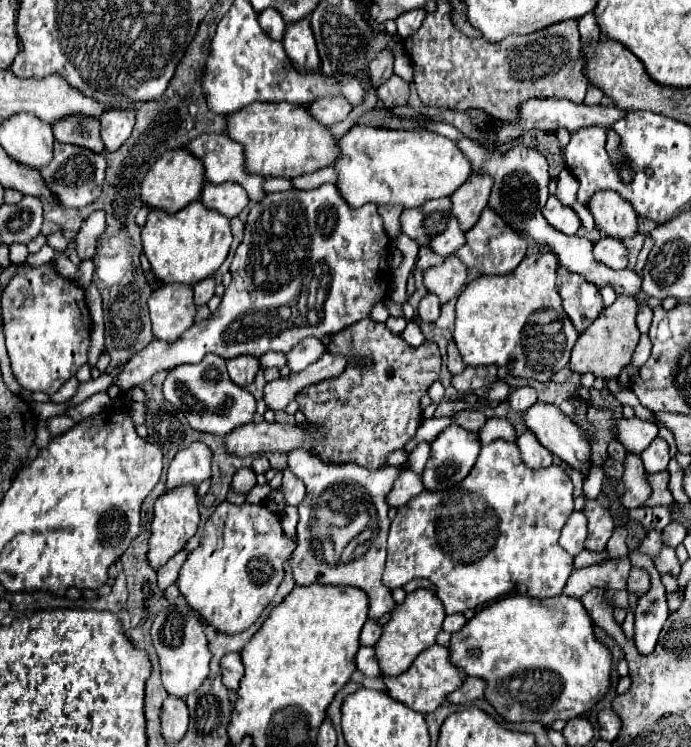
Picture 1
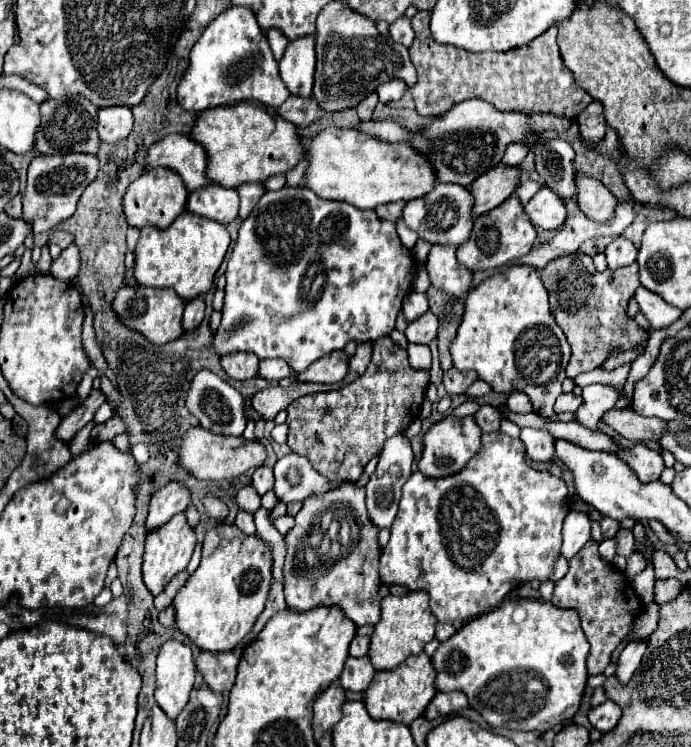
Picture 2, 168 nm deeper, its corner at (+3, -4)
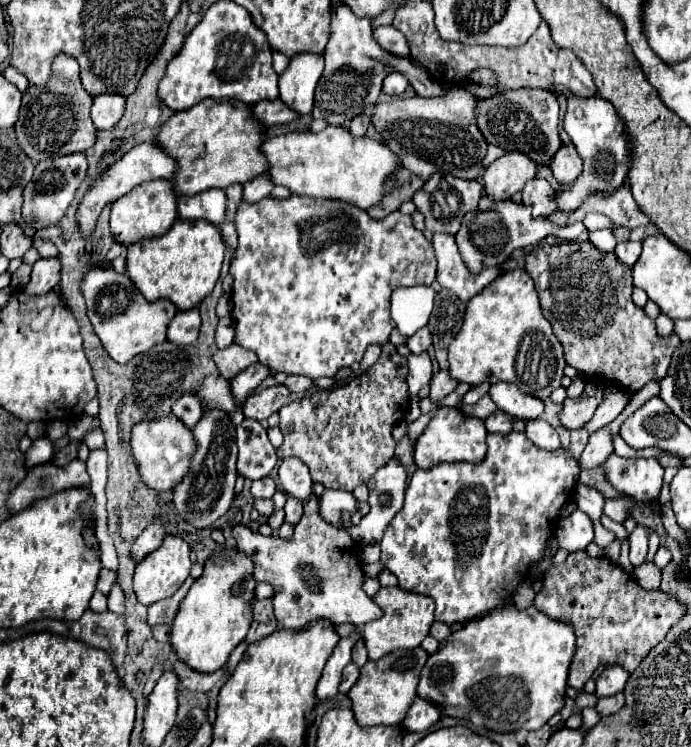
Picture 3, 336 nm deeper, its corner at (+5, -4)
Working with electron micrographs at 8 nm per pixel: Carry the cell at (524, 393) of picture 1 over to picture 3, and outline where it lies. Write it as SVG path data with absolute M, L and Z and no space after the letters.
M496 382L490 386L490 396L496 406L512 416L520 418L538 418L544 412L544 402L520 392L518 386L510 382Z

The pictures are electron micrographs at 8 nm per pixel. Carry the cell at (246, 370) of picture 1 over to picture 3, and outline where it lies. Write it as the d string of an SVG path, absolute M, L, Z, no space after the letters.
M230 344L228 348L218 350L218 352L214 354L214 362L216 362L220 374L222 374L226 380L232 380L236 374L240 374L242 370L246 370L250 364L258 362L258 358L256 358L254 352L244 350L244 348L238 346L238 344Z

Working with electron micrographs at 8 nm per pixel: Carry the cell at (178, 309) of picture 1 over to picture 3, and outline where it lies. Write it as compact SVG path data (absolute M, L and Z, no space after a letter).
M98 268L84 276L82 294L88 306L88 318L106 348L106 352L120 364L126 364L132 356L150 350L156 344L166 342L166 332L176 316L176 306L168 300L148 302L140 290L132 284L128 274L118 274L114 270Z

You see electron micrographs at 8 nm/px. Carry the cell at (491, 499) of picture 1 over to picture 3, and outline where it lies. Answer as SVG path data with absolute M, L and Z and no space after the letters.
M510 432L510 434L488 434L486 438L488 442L488 454L482 462L478 464L440 464L434 466L430 470L416 470L408 482L408 490L406 490L406 502L402 506L402 510L396 514L396 518L388 524L388 528L384 530L384 536L380 540L380 548L382 548L382 556L380 562L384 564L384 568L388 568L396 578L398 578L398 586L402 590L408 592L420 592L430 596L436 602L436 610L434 616L438 622L444 624L454 624L454 622L466 622L466 620L474 620L480 618L484 614L488 614L490 610L498 608L524 580L526 570L530 572L530 566L536 564L538 560L544 558L546 552L546 544L548 538L554 536L554 528L556 528L556 518L558 512L562 508L562 504L568 500L568 494L572 490L572 486L578 482L578 462L572 458L570 450L558 448L554 452L550 450L540 450L536 448L524 432Z

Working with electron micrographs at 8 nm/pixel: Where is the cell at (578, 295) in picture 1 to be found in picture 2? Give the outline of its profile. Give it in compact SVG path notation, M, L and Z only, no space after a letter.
M574 252L568 256L558 256L552 262L548 262L542 272L540 272L540 280L544 284L544 288L548 290L550 296L550 310L556 318L556 324L562 328L562 332L566 334L570 346L572 346L572 358L566 366L566 376L568 378L576 378L580 372L588 372L602 365L609 357L610 352L614 350L632 350L636 348L638 354L644 354L644 344L648 342L648 334L646 330L642 330L634 318L630 318L626 314L628 308L628 300L632 298L632 294L636 292L636 288L640 286L638 282L638 264L630 264L618 270L604 270L598 272L594 270L594 262L590 256L582 254L582 252Z

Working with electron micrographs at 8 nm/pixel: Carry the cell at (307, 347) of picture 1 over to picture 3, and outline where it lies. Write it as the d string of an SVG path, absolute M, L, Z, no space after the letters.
M256 362L256 364L248 366L244 372L240 372L238 376L234 376L234 378L230 380L230 390L232 390L232 394L234 394L240 402L244 402L246 396L248 396L252 390L256 390L268 376L270 376L270 368L264 366L264 364L260 364L260 362Z

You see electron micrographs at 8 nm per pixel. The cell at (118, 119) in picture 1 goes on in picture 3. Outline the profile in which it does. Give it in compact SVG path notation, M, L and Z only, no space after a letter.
M100 94L92 104L92 122L98 130L112 130L124 116L124 98L120 94Z

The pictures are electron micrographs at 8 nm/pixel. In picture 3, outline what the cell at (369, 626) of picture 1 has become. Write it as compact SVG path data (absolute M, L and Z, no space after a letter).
M358 640L352 648L352 662L356 662L358 666L364 666L368 662L368 654L366 654L366 646L362 640Z

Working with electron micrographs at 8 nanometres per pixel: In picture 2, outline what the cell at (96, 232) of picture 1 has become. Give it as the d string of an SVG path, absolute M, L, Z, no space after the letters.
M72 244L66 250L62 250L56 260L52 260L50 276L58 278L62 282L74 282L72 278L76 278L78 266L80 266L80 262L78 262L78 248Z

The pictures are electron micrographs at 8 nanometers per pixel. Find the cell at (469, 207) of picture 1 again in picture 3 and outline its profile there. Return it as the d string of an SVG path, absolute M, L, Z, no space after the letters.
M508 152L484 170L480 180L484 186L484 196L492 200L508 200L536 176L536 170L538 166L528 156Z

